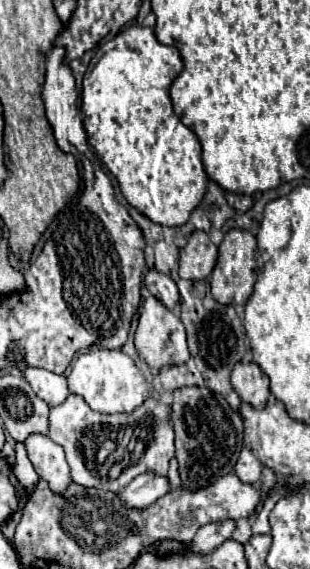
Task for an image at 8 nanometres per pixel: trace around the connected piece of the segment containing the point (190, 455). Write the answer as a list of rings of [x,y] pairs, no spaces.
[[[183,387],[173,393],[171,409],[173,409],[171,419],[175,425],[175,447],[177,447],[177,461],[183,489],[203,489],[207,485],[213,485],[219,477],[227,475],[229,471],[235,471],[235,461],[239,459],[239,453],[243,449],[243,423],[241,417],[231,407],[227,405],[223,407],[209,389]]]

